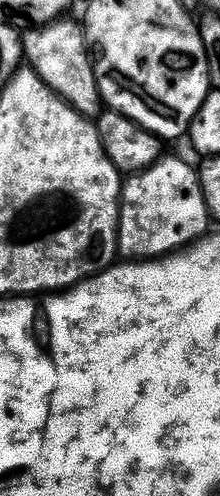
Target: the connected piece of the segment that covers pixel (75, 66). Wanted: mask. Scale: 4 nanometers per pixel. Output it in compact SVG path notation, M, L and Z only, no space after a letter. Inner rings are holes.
M58 20L40 28L26 29L23 34L23 58L41 77L43 84L50 86L71 109L87 119L96 120L103 113L103 103L91 43L80 21L65 21Z

